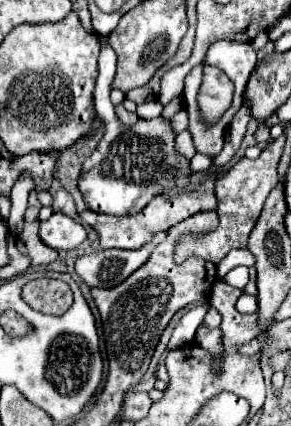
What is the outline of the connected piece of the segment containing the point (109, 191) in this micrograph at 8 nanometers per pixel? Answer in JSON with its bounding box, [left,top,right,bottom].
[78,41,190,215]

